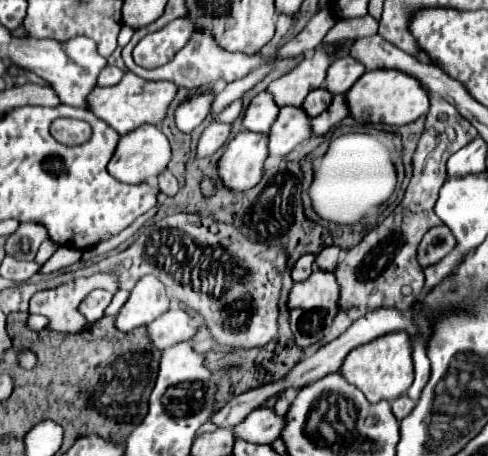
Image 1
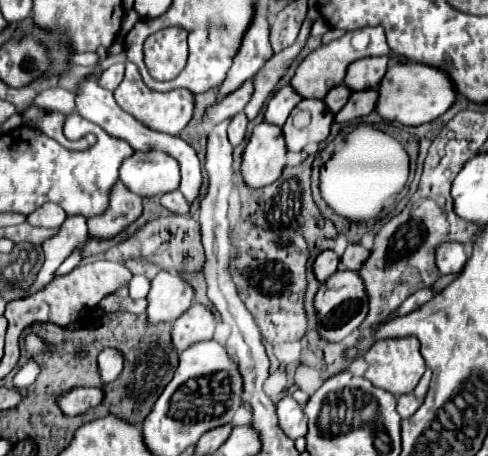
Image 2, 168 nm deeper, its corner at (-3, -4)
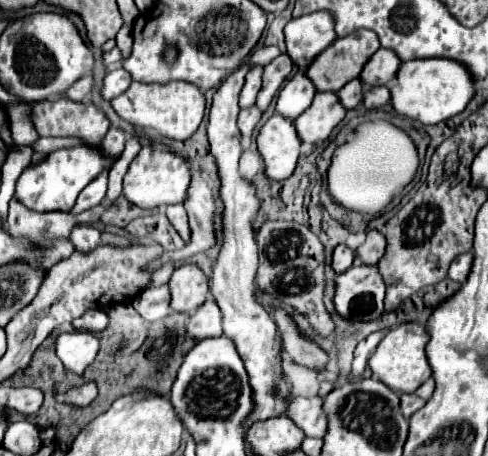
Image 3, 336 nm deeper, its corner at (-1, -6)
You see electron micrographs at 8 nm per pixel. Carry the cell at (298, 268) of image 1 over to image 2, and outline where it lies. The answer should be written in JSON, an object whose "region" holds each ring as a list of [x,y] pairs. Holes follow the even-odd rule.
{"region":[[[329,249],[323,251],[313,263],[313,271],[321,283],[327,281],[327,277],[331,277],[337,271],[337,267],[339,267],[339,255]]]}

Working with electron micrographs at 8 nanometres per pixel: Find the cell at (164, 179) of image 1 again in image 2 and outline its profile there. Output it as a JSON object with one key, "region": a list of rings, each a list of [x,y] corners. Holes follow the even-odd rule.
{"region":[[[179,191],[165,193],[161,197],[161,205],[167,207],[171,213],[177,213],[177,215],[187,215],[189,213],[189,203],[185,201],[185,197]]]}

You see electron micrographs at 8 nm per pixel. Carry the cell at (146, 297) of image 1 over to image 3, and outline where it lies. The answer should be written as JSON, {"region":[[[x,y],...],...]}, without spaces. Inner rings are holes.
{"region":[[[181,265],[167,281],[171,291],[171,309],[177,313],[193,313],[205,301],[209,279],[197,265]]]}

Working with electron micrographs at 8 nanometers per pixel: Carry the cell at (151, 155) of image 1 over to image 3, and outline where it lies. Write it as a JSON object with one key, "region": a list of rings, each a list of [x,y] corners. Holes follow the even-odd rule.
{"region":[[[147,145],[139,151],[135,161],[131,163],[131,167],[123,179],[123,193],[131,203],[135,203],[141,209],[155,209],[155,207],[163,207],[163,205],[183,203],[187,185],[189,185],[189,177],[191,177],[189,165],[181,155]]]}

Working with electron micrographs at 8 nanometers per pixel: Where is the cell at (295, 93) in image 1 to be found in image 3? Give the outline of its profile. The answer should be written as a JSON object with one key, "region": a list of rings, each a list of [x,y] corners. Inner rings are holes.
{"region":[[[359,29],[359,31],[351,33],[349,37],[337,39],[337,41],[331,43],[325,51],[321,51],[321,55],[317,55],[317,57],[309,63],[305,75],[311,79],[311,83],[315,85],[315,89],[317,89],[319,93],[323,93],[323,91],[339,91],[345,83],[349,83],[351,79],[357,79],[357,77],[359,77],[363,65],[367,63],[367,59],[369,59],[379,47],[381,47],[381,45],[379,45],[379,39],[377,39],[377,35],[375,35],[373,31],[369,31],[369,29]]]}

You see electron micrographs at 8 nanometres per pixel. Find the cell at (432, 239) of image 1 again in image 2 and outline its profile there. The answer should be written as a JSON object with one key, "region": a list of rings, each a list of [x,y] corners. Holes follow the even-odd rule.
{"region":[[[443,243],[437,247],[437,267],[441,273],[461,273],[467,263],[467,249],[461,243]]]}

